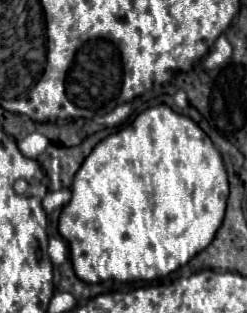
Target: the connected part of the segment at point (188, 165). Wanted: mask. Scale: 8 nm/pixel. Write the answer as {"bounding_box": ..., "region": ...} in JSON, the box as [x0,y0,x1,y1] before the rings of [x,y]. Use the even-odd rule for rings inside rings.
{"bounding_box":[59,105,229,283],"region":[[[159,105],[143,111],[137,115],[133,123],[129,123],[125,129],[109,135],[101,143],[95,145],[91,155],[83,161],[81,169],[77,171],[73,185],[71,185],[71,201],[63,207],[63,213],[59,217],[59,233],[61,237],[69,243],[69,253],[71,253],[71,263],[79,279],[85,283],[103,283],[107,279],[129,283],[129,281],[155,281],[161,277],[171,275],[179,267],[187,265],[199,251],[203,251],[215,237],[217,229],[223,223],[225,217],[225,207],[227,207],[227,197],[229,197],[229,181],[227,181],[227,171],[221,159],[221,153],[215,149],[211,139],[185,115],[177,115],[171,107]]]}

